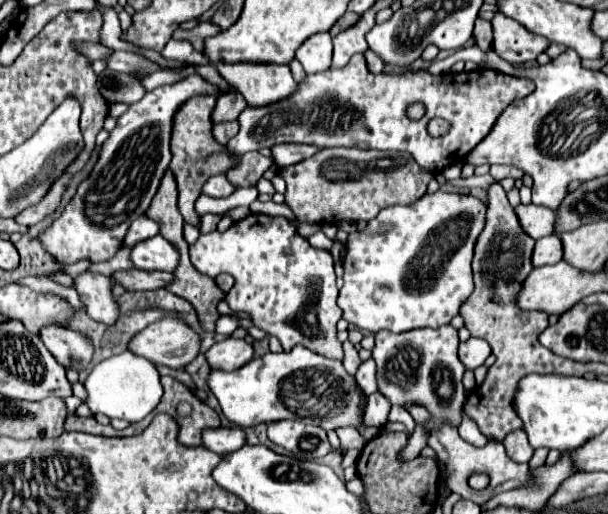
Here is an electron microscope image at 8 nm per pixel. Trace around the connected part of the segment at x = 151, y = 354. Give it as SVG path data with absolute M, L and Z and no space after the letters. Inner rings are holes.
M177 317L161 319L141 333L137 333L127 349L139 357L145 357L153 365L185 367L195 359L199 351L199 337Z

